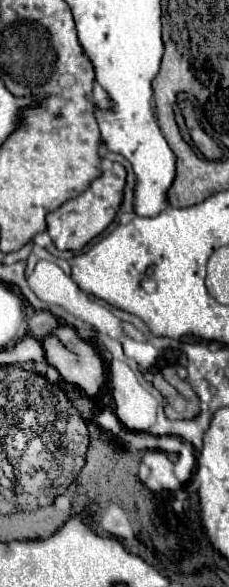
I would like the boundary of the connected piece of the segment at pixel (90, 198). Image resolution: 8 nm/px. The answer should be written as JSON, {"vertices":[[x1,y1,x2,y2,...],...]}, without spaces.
{"vertices":[[114,162,114,166,106,172,102,172,102,176,96,178,86,192,82,192,80,196,72,198,72,200,66,200,58,210,50,212,46,216,46,222,48,222,48,234,50,234,52,242,56,244,56,248,78,252,92,238,96,238,100,232,104,232,112,224,112,220,122,204,124,186,126,186,126,170,122,164]]}

